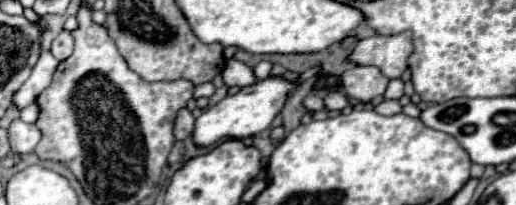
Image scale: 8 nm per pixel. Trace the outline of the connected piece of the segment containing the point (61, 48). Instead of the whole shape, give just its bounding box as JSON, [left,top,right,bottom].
[52,31,74,61]

